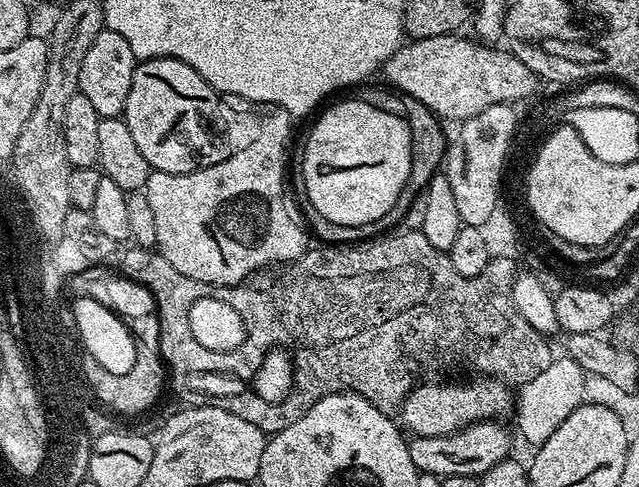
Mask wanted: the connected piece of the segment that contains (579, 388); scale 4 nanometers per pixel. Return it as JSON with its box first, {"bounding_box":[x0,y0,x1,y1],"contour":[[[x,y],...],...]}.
{"bounding_box":[516,355,586,447],"contour":[[[567,355],[555,358],[550,367],[542,371],[537,378],[528,380],[520,387],[516,399],[516,416],[518,427],[523,437],[539,447],[583,404],[585,400],[586,374],[579,364]]]}

